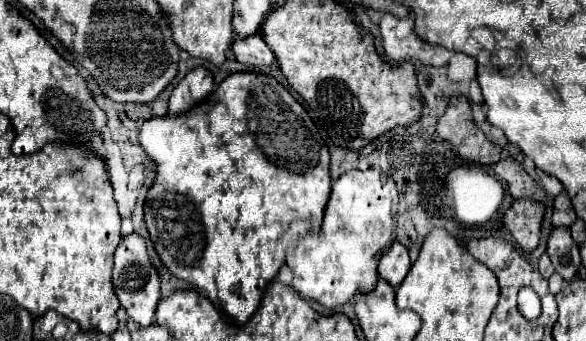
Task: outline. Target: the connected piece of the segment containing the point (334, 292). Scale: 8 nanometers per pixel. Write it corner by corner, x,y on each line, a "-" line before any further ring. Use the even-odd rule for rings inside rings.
379,167
341,175
333,183
321,233
303,237
287,257
293,271
291,287
327,309
347,303
355,293
371,293
379,281
377,263
387,245
395,241
397,201
395,181
381,175

